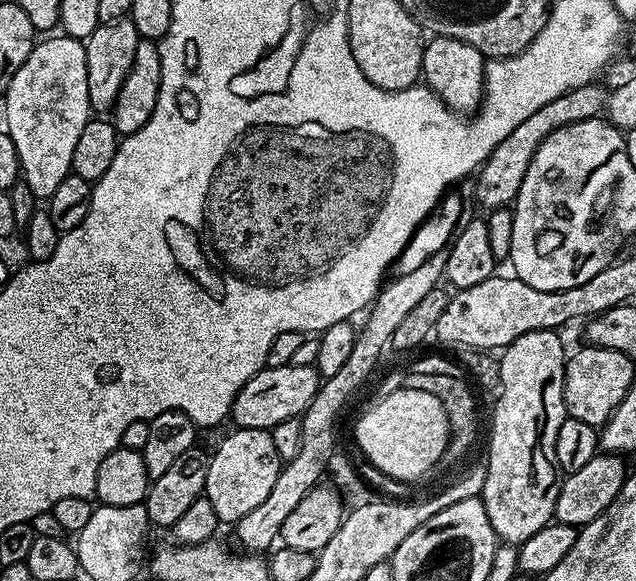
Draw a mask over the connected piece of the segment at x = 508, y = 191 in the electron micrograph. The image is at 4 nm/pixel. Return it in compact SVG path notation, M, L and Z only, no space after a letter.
M601 82L587 83L578 89L567 91L562 97L555 98L544 105L537 112L522 121L509 137L495 147L484 163L481 164L476 178L476 197L485 210L509 206L517 193L520 192L522 181L525 179L526 169L537 151L538 145L552 132L564 128L568 124L578 121L597 118L608 104L609 92L603 88Z

